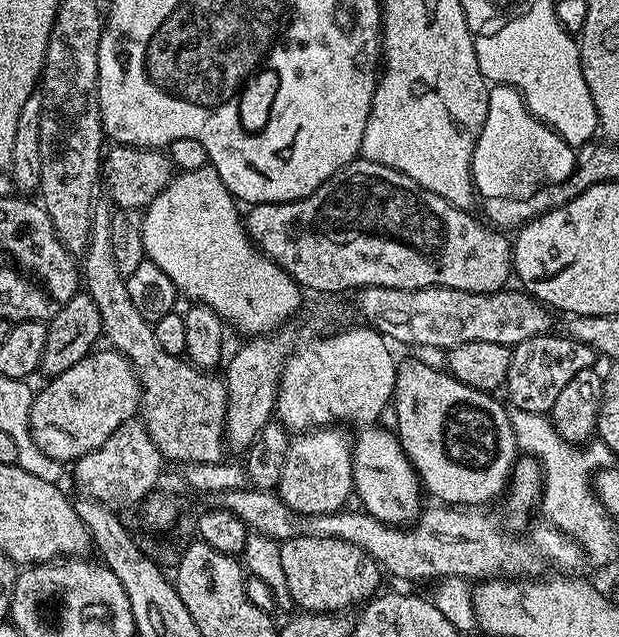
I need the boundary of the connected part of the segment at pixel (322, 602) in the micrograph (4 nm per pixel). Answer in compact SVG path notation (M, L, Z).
M296 537L287 539L280 546L280 566L288 581L288 593L295 608L302 611L345 612L353 603L365 604L379 590L384 572L378 562L364 549L352 545L352 541L340 541L336 537Z

